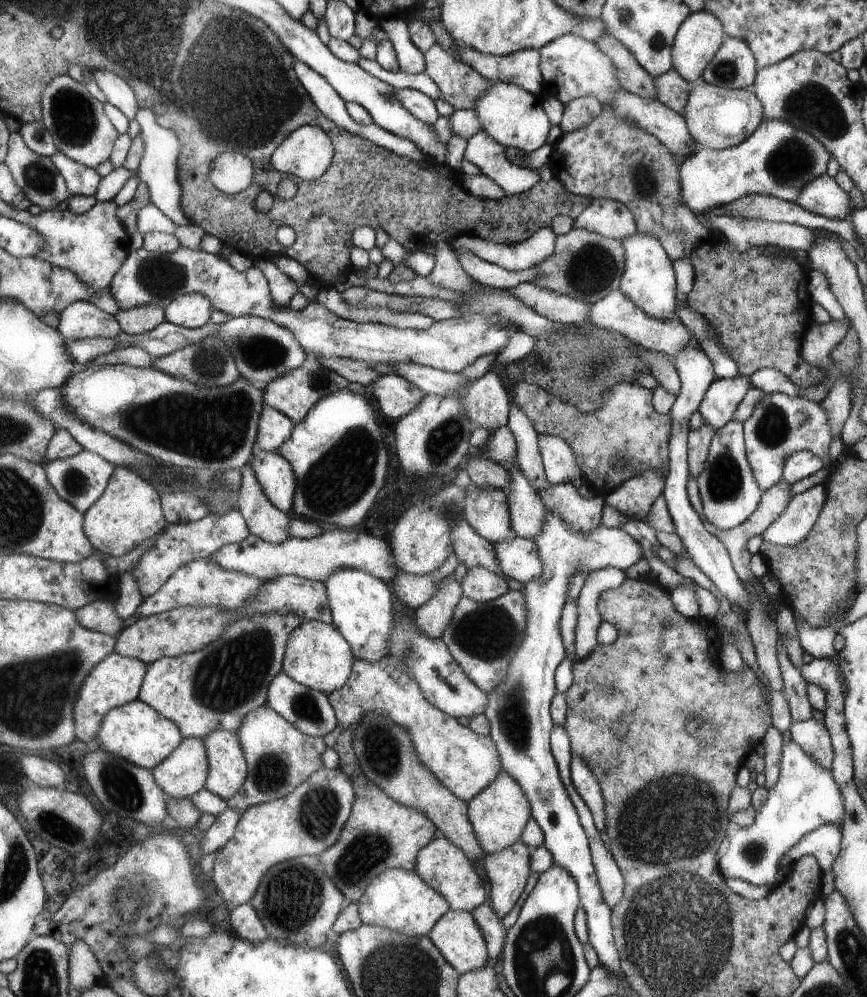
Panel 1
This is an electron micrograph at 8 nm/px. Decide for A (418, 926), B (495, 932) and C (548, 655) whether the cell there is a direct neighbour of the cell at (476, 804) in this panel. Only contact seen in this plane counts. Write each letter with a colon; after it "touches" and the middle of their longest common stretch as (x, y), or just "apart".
A: apart
B: apart
C: touches (521, 788)

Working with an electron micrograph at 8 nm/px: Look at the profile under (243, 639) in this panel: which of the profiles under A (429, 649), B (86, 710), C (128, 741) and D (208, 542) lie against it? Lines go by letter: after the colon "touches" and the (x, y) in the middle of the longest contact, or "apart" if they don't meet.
A: apart
B: touches (143, 681)
C: touches (163, 715)
D: apart

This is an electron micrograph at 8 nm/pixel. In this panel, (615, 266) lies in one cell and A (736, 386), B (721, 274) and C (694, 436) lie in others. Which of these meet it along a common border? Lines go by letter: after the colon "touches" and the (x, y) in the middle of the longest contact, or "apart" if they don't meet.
A: apart
B: apart
C: apart

